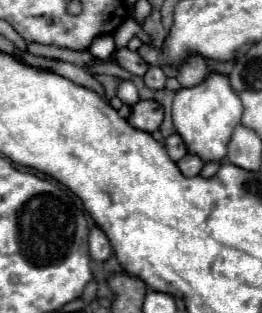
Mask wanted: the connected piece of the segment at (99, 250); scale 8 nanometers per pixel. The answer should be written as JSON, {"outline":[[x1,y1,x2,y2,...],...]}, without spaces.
{"outline":[[94,227,88,235,88,247,90,247,90,257,94,261,106,261,112,253,112,247,110,247,110,241,108,237,104,235,104,231,100,227]]}

